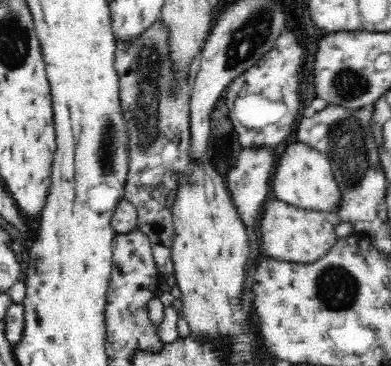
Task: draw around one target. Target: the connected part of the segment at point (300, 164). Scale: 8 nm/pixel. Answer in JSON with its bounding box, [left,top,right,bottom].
[272,144,343,217]

